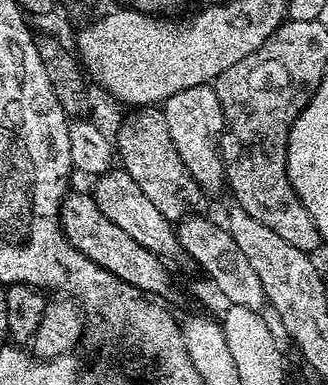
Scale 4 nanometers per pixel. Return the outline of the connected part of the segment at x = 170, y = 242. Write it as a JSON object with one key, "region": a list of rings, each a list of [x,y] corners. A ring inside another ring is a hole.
{"region":[[[113,169],[99,176],[95,183],[96,188],[91,188],[90,194],[96,200],[98,209],[102,209],[102,213],[106,213],[106,217],[110,217],[114,225],[118,225],[130,237],[134,237],[134,241],[138,241],[140,245],[150,249],[156,255],[169,257],[168,255],[181,254],[180,239],[176,235],[173,220],[162,217],[157,206],[146,197],[146,193],[142,193],[138,181],[134,181],[130,173],[122,169]]]}

